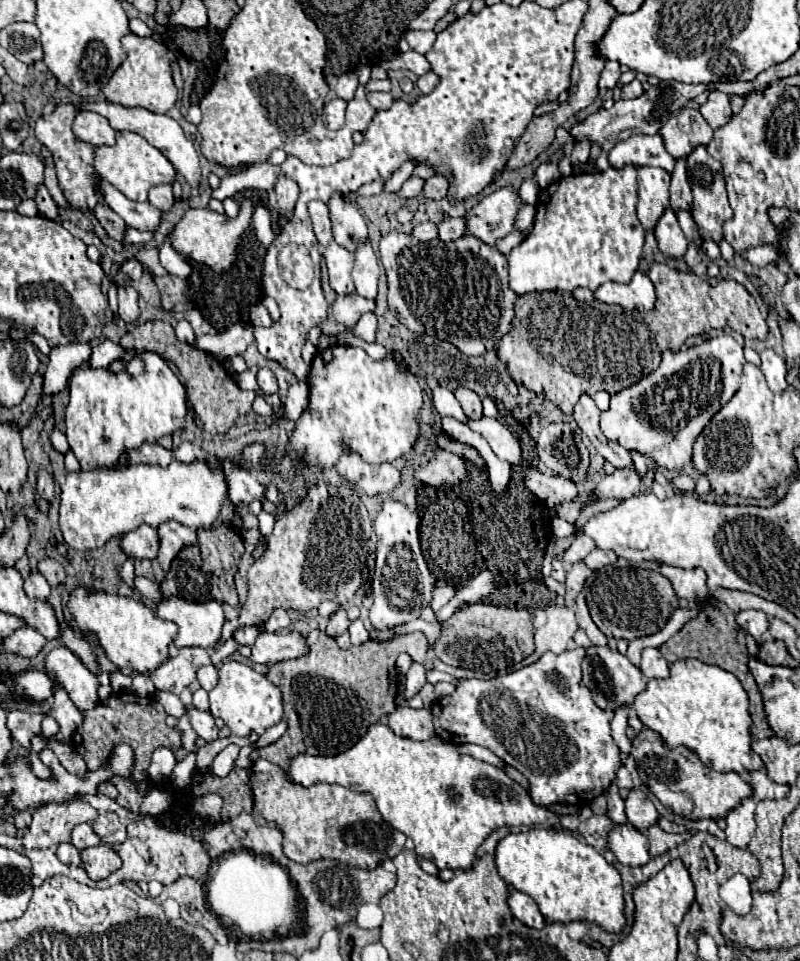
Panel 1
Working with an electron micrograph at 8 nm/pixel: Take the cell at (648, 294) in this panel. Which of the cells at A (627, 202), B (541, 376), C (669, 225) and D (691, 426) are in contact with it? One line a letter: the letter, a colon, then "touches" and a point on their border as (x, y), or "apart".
A: touches (616, 281)
B: touches (632, 310)
C: apart
D: apart

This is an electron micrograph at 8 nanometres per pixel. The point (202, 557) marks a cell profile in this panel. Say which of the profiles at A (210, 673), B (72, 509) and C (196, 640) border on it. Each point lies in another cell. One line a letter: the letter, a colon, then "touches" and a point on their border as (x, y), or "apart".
A: apart
B: touches (207, 528)
C: touches (192, 601)

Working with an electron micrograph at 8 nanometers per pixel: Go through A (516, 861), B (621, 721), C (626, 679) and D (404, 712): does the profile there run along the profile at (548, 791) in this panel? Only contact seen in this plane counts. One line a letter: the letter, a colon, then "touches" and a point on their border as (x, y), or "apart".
A: apart
B: touches (611, 734)
C: touches (585, 684)
D: touches (432, 722)

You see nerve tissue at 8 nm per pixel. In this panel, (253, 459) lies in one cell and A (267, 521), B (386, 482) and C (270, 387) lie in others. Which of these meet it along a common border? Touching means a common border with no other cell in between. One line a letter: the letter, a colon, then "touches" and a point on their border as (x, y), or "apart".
A: apart
B: touches (361, 459)
C: apart

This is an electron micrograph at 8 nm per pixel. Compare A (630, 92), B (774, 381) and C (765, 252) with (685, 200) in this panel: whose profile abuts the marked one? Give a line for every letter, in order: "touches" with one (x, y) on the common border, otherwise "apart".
A: apart
B: apart
C: apart

